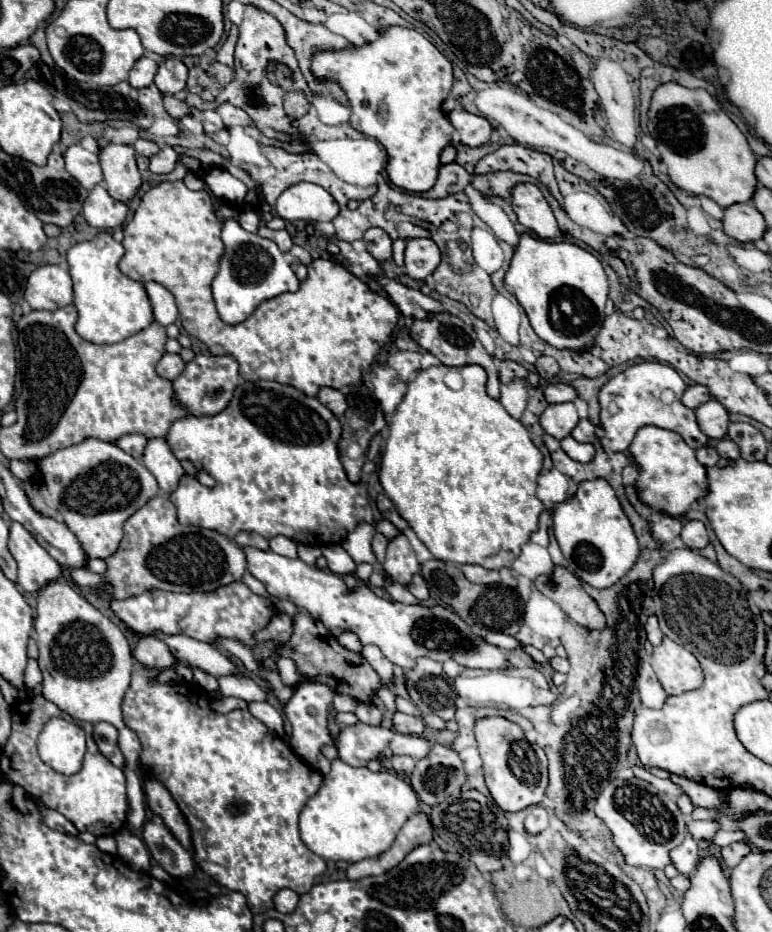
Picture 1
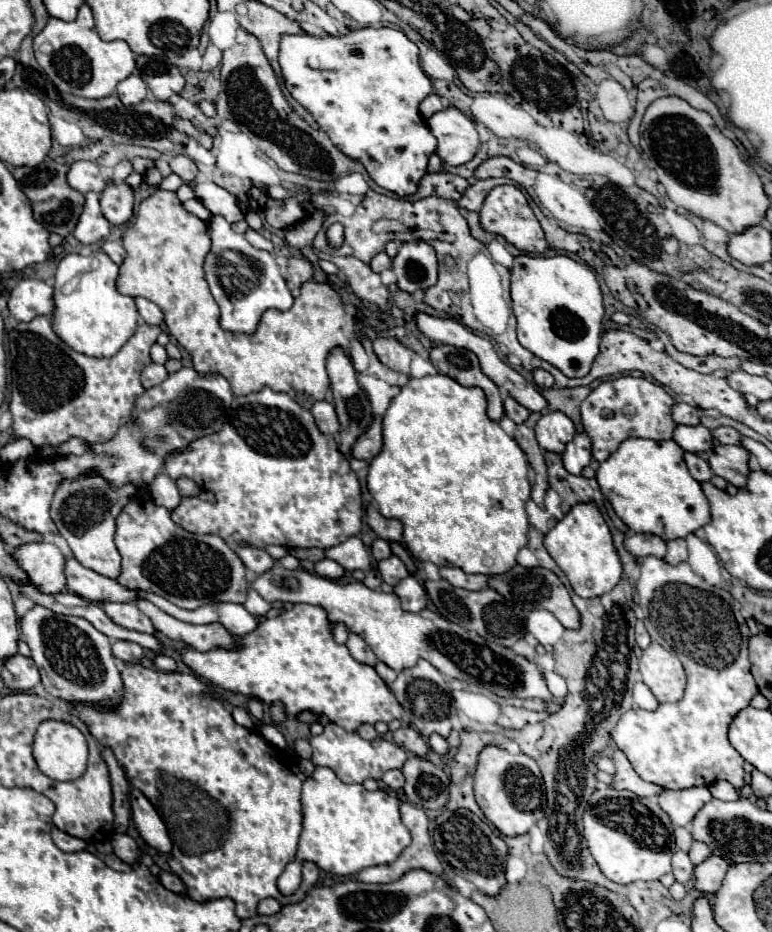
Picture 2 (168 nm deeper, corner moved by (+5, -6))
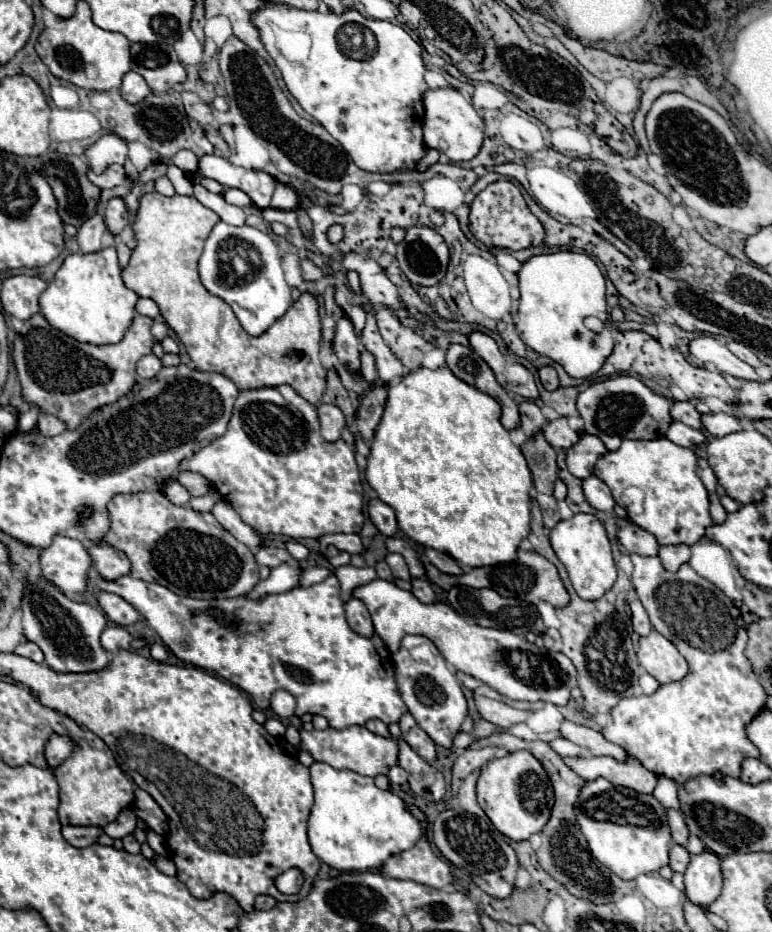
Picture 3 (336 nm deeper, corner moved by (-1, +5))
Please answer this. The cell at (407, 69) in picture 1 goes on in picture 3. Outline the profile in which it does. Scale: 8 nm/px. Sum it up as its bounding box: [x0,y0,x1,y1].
[253,2,429,172]

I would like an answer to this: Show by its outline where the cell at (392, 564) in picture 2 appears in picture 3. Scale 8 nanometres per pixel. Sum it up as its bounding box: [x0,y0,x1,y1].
[385,554,411,580]

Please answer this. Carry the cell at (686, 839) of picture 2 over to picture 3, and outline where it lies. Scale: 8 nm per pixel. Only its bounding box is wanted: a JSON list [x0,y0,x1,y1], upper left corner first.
[667,810,689,846]

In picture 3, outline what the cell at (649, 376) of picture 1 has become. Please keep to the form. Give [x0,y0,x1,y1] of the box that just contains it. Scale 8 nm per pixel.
[577,374,673,450]

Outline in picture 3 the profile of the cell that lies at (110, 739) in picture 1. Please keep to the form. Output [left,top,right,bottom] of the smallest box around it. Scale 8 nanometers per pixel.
[105,808,137,838]

